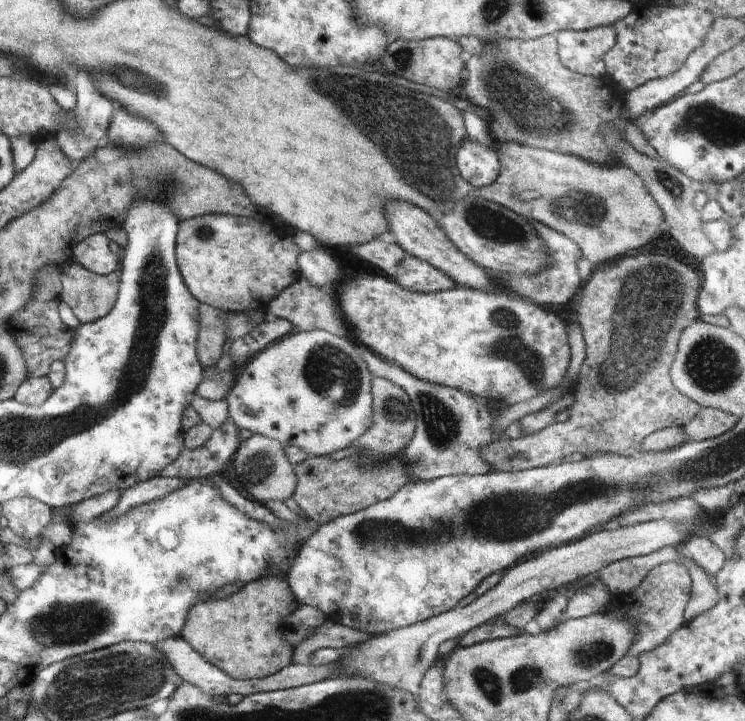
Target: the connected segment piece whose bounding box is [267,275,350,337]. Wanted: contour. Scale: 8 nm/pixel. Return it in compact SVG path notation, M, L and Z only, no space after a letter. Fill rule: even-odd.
M299 276L286 290L282 290L282 294L278 294L278 298L274 298L269 302L267 308L268 314L274 315L276 318L283 318L290 321L295 331L311 331L320 329L329 333L345 337L346 322L338 310L335 294L330 294L334 290L330 290L330 286L316 286L307 282L307 278Z

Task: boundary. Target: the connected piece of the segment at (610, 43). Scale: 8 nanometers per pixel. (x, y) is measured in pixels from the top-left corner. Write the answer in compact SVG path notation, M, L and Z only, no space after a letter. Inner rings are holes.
M613 26L583 31L566 29L558 31L554 36L559 59L566 68L593 77L606 75L603 56L616 44L617 39Z

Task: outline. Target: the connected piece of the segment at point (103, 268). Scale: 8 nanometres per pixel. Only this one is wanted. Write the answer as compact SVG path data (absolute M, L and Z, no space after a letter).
M105 233L87 236L72 248L72 260L99 275L118 273L120 260L117 254L110 251L108 242Z

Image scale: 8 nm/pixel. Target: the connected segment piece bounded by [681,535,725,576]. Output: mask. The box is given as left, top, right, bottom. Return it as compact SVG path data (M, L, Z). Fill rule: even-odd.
M694 535L684 546L681 546L681 551L712 576L724 565L725 556L722 549L709 538Z

